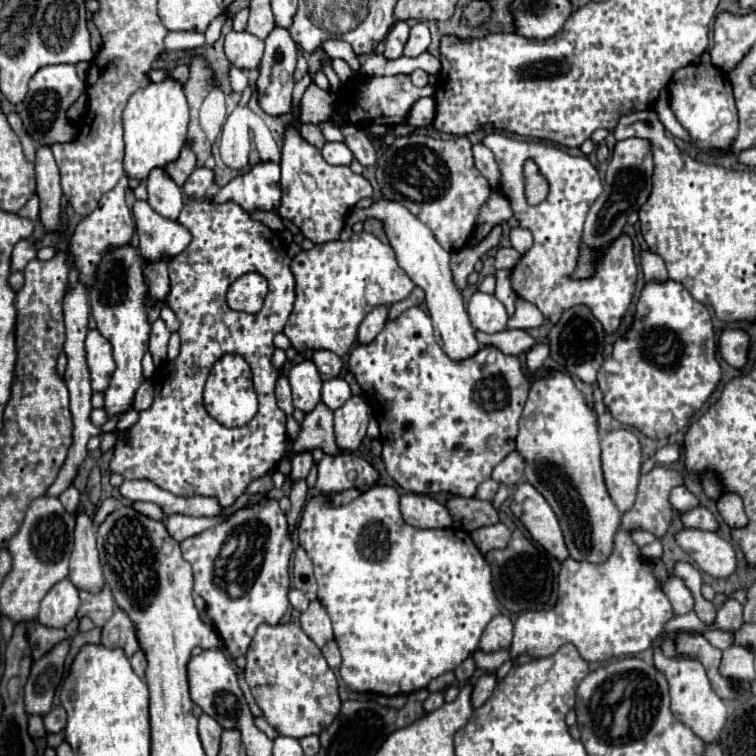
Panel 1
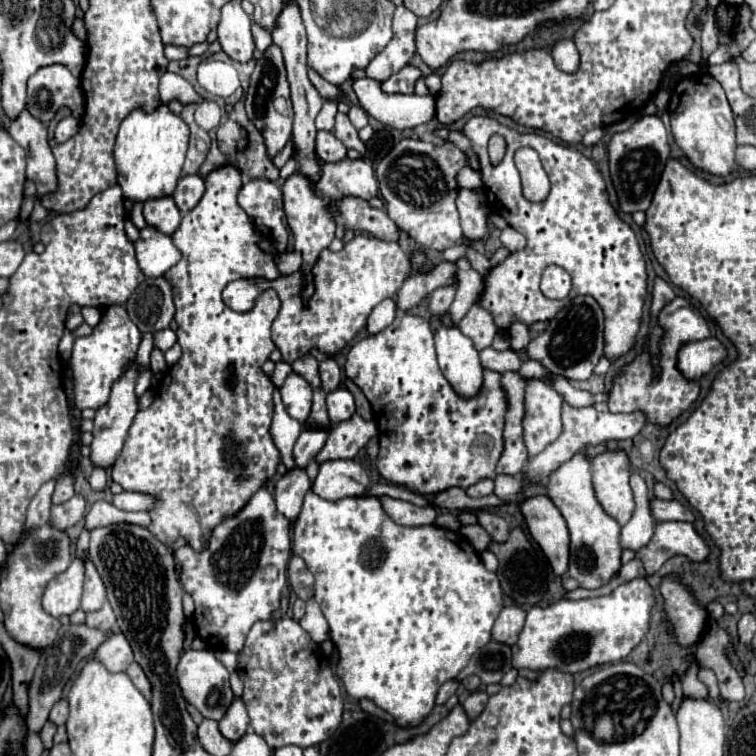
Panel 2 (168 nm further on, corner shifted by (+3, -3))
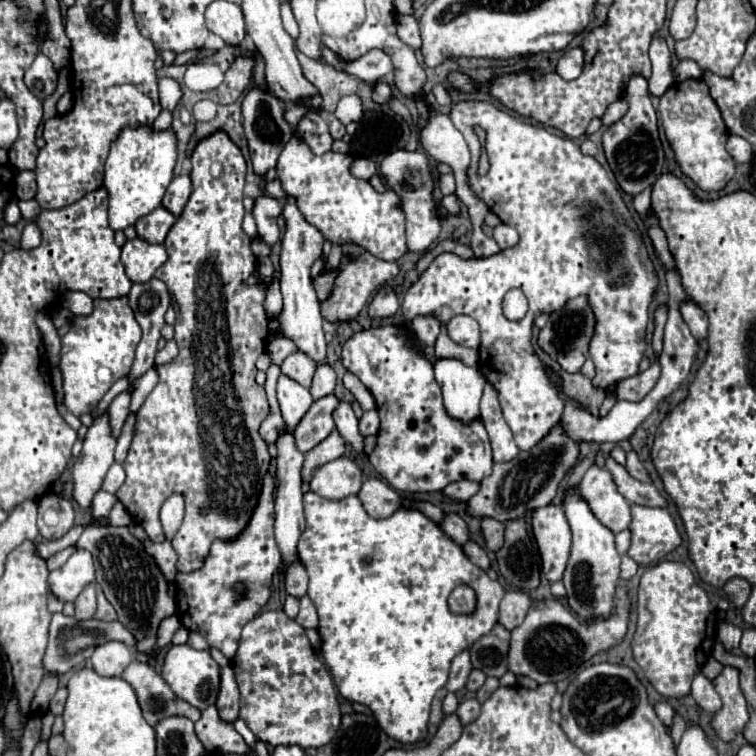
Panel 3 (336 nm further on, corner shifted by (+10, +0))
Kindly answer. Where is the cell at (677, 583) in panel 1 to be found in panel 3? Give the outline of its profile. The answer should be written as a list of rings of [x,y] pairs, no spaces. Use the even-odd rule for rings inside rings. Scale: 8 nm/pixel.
[[[657,701],[655,703],[655,711],[659,715],[659,719],[667,725],[667,729],[671,727],[671,717],[673,717],[673,707],[667,701]]]

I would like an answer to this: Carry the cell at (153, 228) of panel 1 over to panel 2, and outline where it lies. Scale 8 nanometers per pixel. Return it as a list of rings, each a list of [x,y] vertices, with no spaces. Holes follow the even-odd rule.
[[[150,226],[140,230],[138,240],[134,242],[134,250],[136,250],[138,268],[146,278],[164,276],[164,272],[182,258],[172,238]]]

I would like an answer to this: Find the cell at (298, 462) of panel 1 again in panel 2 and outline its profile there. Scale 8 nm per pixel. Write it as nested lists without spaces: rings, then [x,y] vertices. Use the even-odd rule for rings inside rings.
[[[304,426],[300,438],[294,446],[294,460],[298,468],[306,468],[308,462],[322,450],[324,442],[328,438],[328,430],[320,426]]]

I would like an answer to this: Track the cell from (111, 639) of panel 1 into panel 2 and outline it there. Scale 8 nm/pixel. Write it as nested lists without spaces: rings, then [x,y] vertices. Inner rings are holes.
[[[116,632],[96,650],[96,660],[100,660],[110,672],[126,672],[134,662],[134,654],[124,634]]]

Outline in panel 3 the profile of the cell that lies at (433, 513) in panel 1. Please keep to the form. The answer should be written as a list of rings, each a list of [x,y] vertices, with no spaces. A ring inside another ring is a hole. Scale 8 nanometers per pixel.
[[[371,477],[363,483],[357,497],[361,499],[365,511],[375,519],[391,517],[397,509],[403,507],[403,495],[397,493],[383,479],[375,479],[375,477]]]

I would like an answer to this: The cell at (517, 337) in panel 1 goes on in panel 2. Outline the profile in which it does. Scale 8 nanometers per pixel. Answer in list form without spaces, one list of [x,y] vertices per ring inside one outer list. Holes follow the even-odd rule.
[[[578,296],[548,322],[548,328],[540,336],[528,344],[528,356],[568,380],[588,380],[602,356],[602,330],[604,314],[600,304],[592,296]]]

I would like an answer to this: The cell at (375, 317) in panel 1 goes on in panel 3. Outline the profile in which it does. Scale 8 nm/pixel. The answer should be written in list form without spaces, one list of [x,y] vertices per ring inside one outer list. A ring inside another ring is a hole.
[[[387,285],[387,287],[381,287],[381,289],[377,291],[377,295],[373,297],[373,301],[371,301],[371,305],[369,305],[369,317],[371,317],[371,319],[393,317],[397,309],[399,309],[397,295],[395,295],[395,291]]]

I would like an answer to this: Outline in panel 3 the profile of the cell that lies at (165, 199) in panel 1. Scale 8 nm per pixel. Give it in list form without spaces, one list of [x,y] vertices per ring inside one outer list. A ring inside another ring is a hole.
[[[157,207],[139,219],[135,223],[135,229],[141,239],[145,239],[149,243],[163,243],[165,235],[173,227],[173,223],[175,223],[175,215],[169,213],[165,207]]]

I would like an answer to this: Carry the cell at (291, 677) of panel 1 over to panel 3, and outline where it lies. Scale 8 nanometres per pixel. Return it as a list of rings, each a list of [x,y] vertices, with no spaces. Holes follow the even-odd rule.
[[[261,611],[245,627],[233,657],[241,691],[241,719],[255,737],[273,747],[327,745],[341,723],[337,691],[325,663],[315,655],[305,629],[283,611]]]

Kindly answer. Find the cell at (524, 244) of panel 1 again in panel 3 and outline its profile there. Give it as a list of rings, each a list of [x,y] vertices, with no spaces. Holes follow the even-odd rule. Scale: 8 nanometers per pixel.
[[[499,223],[499,225],[495,227],[495,231],[493,231],[493,239],[497,241],[499,249],[507,249],[507,247],[517,245],[519,233],[517,233],[513,227],[509,227],[509,225],[505,225],[505,223]]]

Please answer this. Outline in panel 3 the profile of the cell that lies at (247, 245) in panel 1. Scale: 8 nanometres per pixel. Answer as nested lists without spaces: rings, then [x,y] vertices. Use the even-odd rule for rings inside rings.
[[[223,131],[213,133],[195,147],[191,165],[193,193],[165,237],[169,259],[155,273],[155,277],[165,281],[171,297],[179,305],[179,319],[175,323],[179,355],[171,363],[157,367],[159,383],[137,411],[137,431],[129,455],[123,461],[127,479],[117,491],[117,499],[123,501],[133,521],[145,529],[153,543],[165,541],[159,523],[159,509],[165,499],[173,493],[185,497],[185,519],[171,541],[179,557],[177,569],[185,573],[203,565],[213,541],[229,541],[229,537],[237,537],[237,533],[245,529],[245,521],[249,521],[257,505],[261,483],[271,463],[267,443],[259,435],[259,425],[267,417],[269,405],[263,387],[255,383],[255,361],[265,353],[269,337],[267,313],[263,309],[267,287],[265,283],[245,283],[257,271],[251,239],[241,229],[245,217],[243,183],[247,165],[239,147]],[[213,161],[221,161],[225,167],[225,173],[219,179],[209,175],[209,165]]]

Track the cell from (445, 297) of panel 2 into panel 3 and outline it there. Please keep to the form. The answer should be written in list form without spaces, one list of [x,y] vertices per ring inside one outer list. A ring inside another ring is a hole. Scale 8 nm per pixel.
[[[423,315],[423,317],[415,317],[411,321],[411,327],[413,327],[421,345],[433,345],[437,339],[441,323],[435,315]]]

